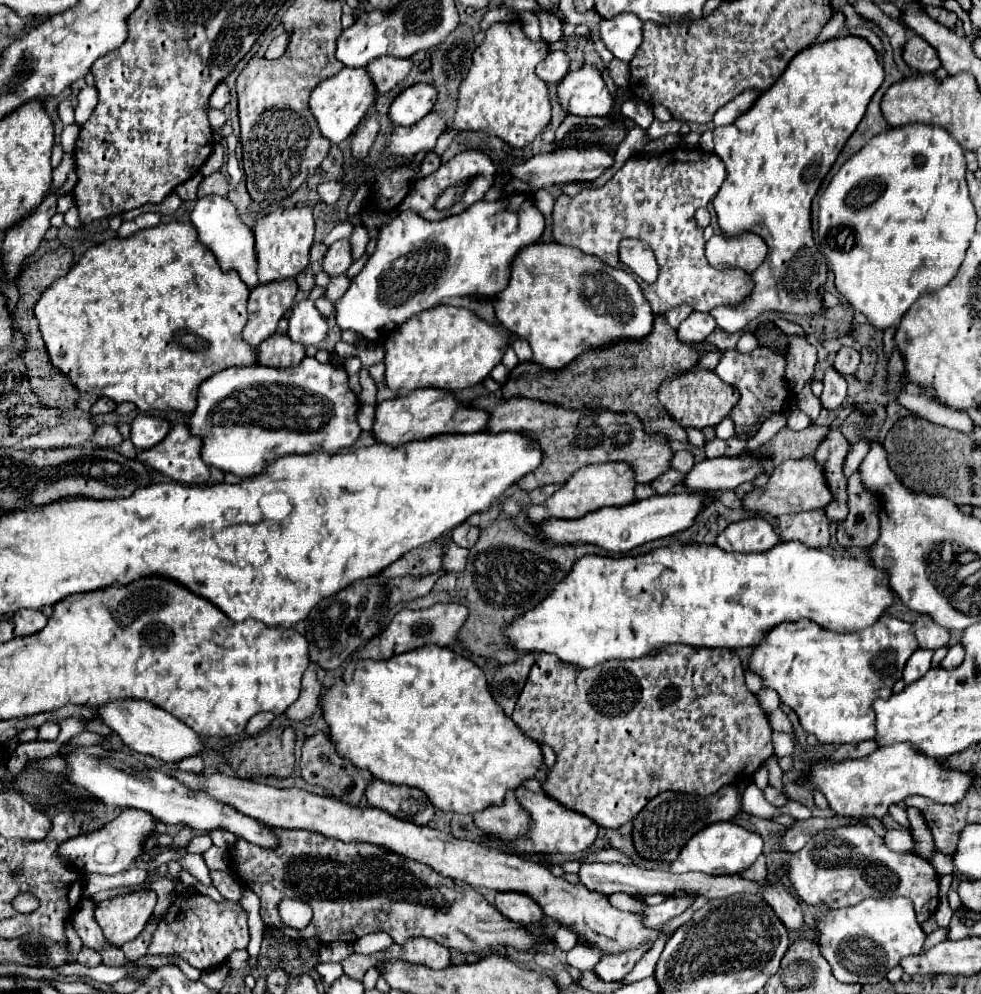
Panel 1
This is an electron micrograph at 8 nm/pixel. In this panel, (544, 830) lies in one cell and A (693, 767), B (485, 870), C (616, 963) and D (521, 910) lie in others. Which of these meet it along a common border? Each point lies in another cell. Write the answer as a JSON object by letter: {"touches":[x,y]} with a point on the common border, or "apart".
{"A":{"touches":[571,809]},"B":{"touches":[506,850]},"C":"apart","D":"apart"}

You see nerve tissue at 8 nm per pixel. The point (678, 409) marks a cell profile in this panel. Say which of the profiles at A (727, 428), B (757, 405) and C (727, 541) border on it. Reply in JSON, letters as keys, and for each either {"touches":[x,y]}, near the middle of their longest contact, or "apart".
{"A":{"touches":[721,420]},"B":{"touches":[731,386]},"C":"apart"}

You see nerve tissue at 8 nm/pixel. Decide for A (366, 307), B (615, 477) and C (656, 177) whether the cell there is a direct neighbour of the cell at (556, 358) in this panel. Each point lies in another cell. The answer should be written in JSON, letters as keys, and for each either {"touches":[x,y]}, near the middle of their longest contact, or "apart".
{"A":{"touches":[509,267]},"B":"apart","C":{"touches":[594,255]}}

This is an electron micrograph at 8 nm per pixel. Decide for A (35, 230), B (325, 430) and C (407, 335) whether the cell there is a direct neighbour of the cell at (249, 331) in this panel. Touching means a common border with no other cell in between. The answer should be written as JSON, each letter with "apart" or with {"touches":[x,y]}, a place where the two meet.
{"A":"apart","B":"apart","C":"apart"}

